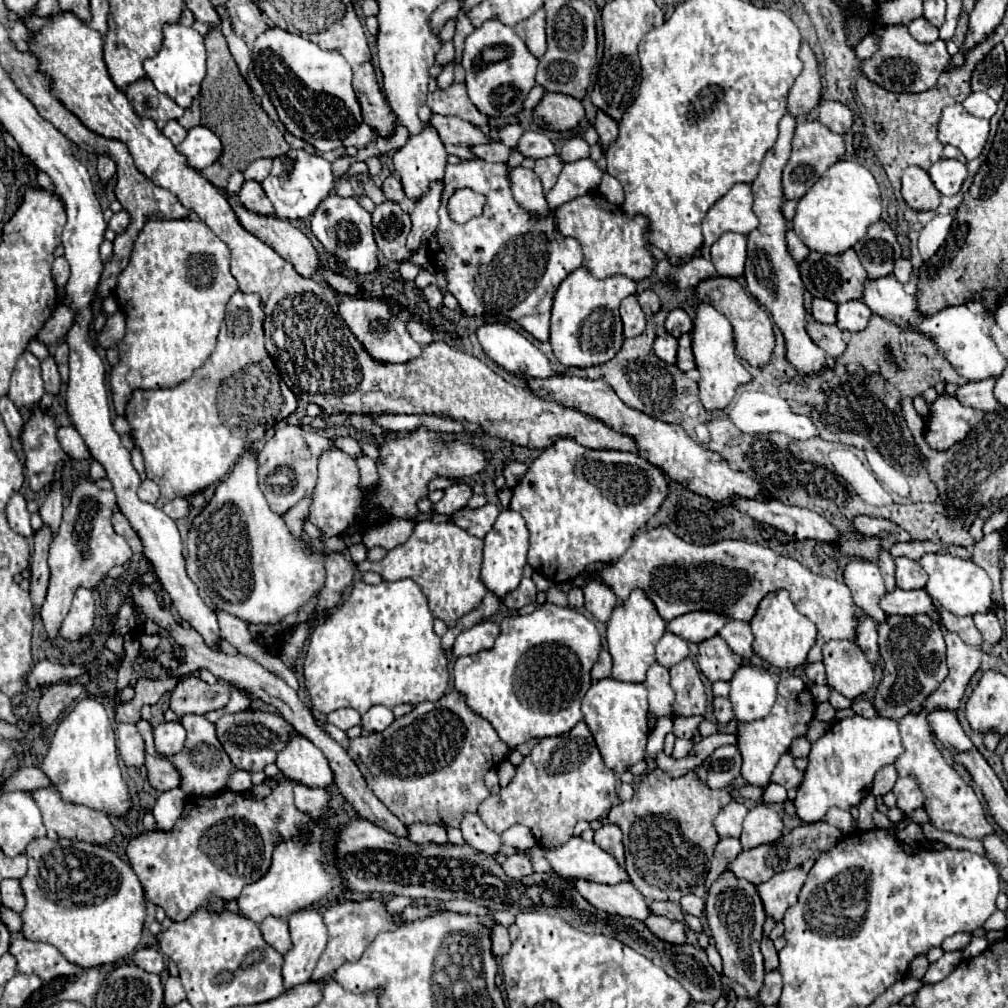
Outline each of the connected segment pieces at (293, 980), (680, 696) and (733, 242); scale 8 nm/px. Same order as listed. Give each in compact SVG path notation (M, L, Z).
M305 908L289 916L293 948L285 954L283 980L285 988L305 984L327 946L327 928L323 916L315 908Z
M685 658L671 668L671 688L675 692L673 710L677 716L705 714L705 686L691 658Z
M725 232L713 246L711 246L711 262L719 276L739 278L745 270L747 258L747 236Z

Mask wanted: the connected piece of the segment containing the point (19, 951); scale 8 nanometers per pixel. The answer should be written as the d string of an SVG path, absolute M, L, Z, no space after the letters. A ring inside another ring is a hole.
M25 938L13 940L9 946L9 954L15 956L19 974L35 974L45 982L57 976L71 976L79 970L75 964L67 962L57 948Z

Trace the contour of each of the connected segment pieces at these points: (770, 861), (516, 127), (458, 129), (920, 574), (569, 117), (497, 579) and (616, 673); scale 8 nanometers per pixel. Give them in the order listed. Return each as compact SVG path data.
M813 822L813 824L801 824L797 828L793 828L789 834L783 834L777 842L773 844L763 844L751 850L743 850L735 862L729 864L729 870L735 872L737 878L745 878L751 884L761 884L767 882L773 874L777 872L785 872L791 868L799 868L803 866L803 862L807 862L809 858L817 858L817 854L811 854L815 850L829 850L833 848L839 840L841 840L841 832L837 832L837 828L825 828L825 822Z
M519 124L507 125L504 129L499 131L489 131L488 136L497 140L506 146L516 147L519 138L523 134L523 129Z
M431 114L427 126L433 126L441 138L443 144L455 144L455 146L475 146L483 142L491 142L483 130L477 126L455 118L455 116L441 116L441 114Z
M895 558L897 562L897 586L903 590L919 590L925 588L927 584L927 574L925 570L919 566L919 562L909 560L909 558Z
M545 94L537 104L535 114L543 120L539 122L545 130L571 130L585 116L583 104L567 94Z
M509 508L501 510L491 532L487 532L487 536L485 536L481 580L487 586L487 590L495 592L499 598L503 598L507 592L515 590L521 582L523 568L527 564L527 550L529 550L529 530L525 526L523 516Z
M633 590L633 594L625 600L619 602L613 612L611 618L607 622L607 642L609 642L609 652L613 656L613 678L615 680L625 680L625 682L645 682L645 674L649 670L649 666L655 662L655 644L659 642L659 638L665 634L665 620L657 614L657 608L653 606L653 602L649 602L647 594L643 590Z

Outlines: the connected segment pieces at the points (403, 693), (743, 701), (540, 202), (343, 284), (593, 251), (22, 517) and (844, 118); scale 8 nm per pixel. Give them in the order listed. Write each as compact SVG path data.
M413 580L377 586L357 582L351 596L309 636L305 686L317 712L355 708L365 714L377 704L393 708L407 702L413 706L425 700L435 702L445 694L447 682L449 670L439 636L433 632L433 616Z
M745 664L735 672L731 680L729 700L739 724L765 718L765 714L769 714L771 706L775 704L775 696L777 682L767 670L759 666Z
M517 166L517 168L511 168L509 178L511 178L511 190L515 196L515 202L525 212L535 216L533 220L537 220L537 216L547 216L551 212L545 200L545 192L541 188L541 180L533 170Z
M319 270L319 274L323 274L323 278L325 278L325 282L329 282L339 294L349 294L349 296L363 296L363 292L361 292L361 288L355 284L355 282L351 282L349 278L345 278L345 276L339 276L339 274L335 274L335 272L331 272L331 270Z
M587 194L581 198L573 198L565 204L561 204L555 210L557 228L563 236L571 236L579 240L583 248L583 268L589 270L595 278L607 278L607 276L627 276L631 280L643 280L651 276L655 258L645 248L649 242L645 238L647 232L647 220L643 216L625 216L621 208L615 204L609 204L603 194Z
M19 492L13 494L13 498L9 500L7 520L9 520L9 526L11 526L17 534L21 534L21 536L25 536L25 538L33 536L33 528L31 528L31 524L29 524L29 512L27 512L27 508L25 508L25 498L23 498Z
M821 100L819 104L819 116L817 120L827 126L829 130L833 130L835 134L845 134L851 124L853 124L853 114L851 110L841 104L841 102L831 102L831 100Z

